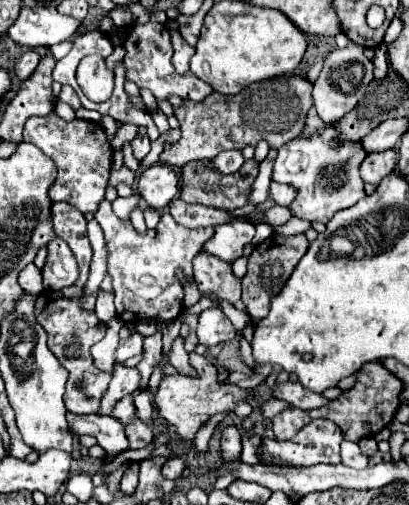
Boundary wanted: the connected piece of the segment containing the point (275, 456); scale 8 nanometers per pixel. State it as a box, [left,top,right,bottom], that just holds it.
[262,419,342,465]

